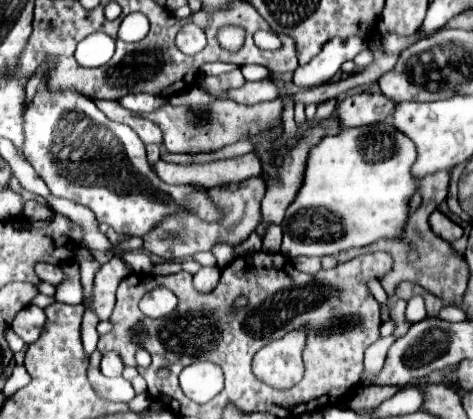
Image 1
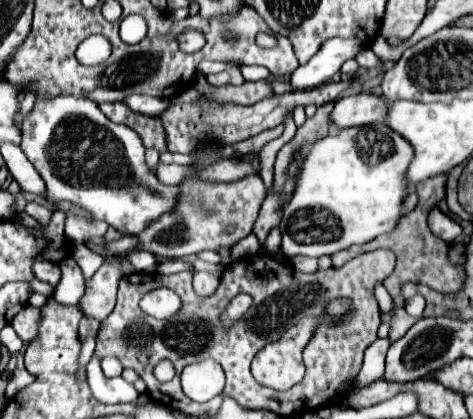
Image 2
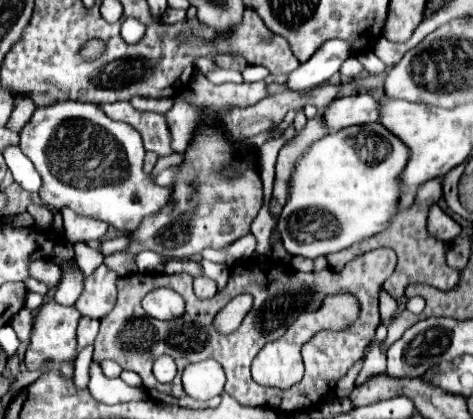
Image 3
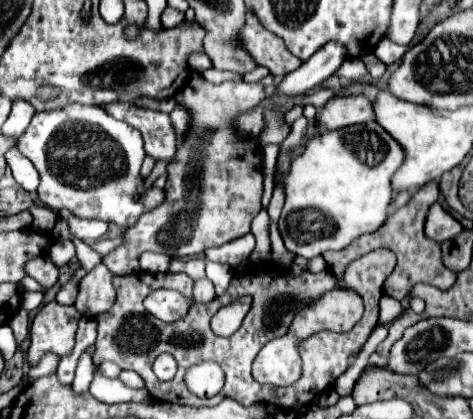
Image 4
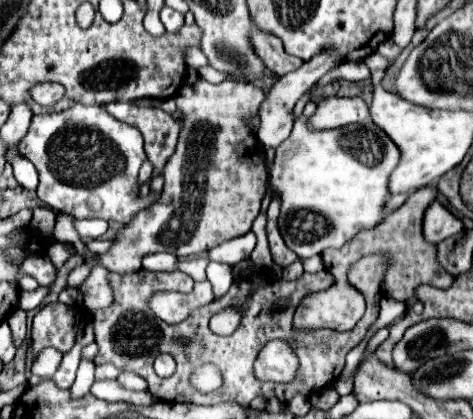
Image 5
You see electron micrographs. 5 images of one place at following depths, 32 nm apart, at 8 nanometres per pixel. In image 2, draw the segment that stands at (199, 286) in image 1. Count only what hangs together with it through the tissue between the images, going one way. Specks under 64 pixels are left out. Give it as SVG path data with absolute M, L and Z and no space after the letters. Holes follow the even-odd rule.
M196 272L194 274L194 290L200 296L210 296L216 290L216 274L210 272Z

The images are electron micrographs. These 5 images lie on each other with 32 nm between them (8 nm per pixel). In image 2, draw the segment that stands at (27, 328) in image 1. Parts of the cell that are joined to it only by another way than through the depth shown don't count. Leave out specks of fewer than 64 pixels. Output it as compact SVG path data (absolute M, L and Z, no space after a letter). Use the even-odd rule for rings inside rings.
M26 306L22 308L14 320L12 320L12 328L16 330L16 334L22 338L22 340L32 340L38 332L38 324L42 320L42 314L40 314L40 308L34 308L34 306Z

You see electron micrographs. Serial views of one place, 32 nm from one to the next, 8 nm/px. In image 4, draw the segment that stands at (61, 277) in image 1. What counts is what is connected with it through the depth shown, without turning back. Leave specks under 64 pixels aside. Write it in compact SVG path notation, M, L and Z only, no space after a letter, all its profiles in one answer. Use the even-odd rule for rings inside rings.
M40 256L40 258L30 260L26 264L26 274L32 276L34 280L38 280L44 288L52 288L58 282L58 276L60 276L58 268L46 256Z

